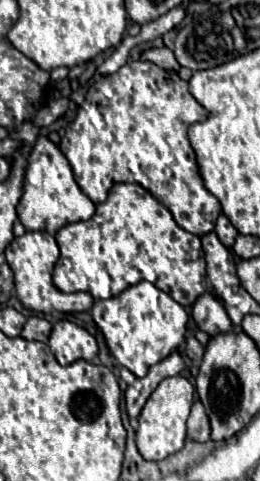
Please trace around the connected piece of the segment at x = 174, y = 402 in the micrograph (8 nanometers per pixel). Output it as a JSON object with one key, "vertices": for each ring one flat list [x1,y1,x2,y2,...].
{"vertices":[[181,374,165,378,155,388,155,392,149,396,139,414,139,428,137,428,137,448,145,460,163,460,183,448,187,438,185,422,193,400,195,400,195,388]]}

